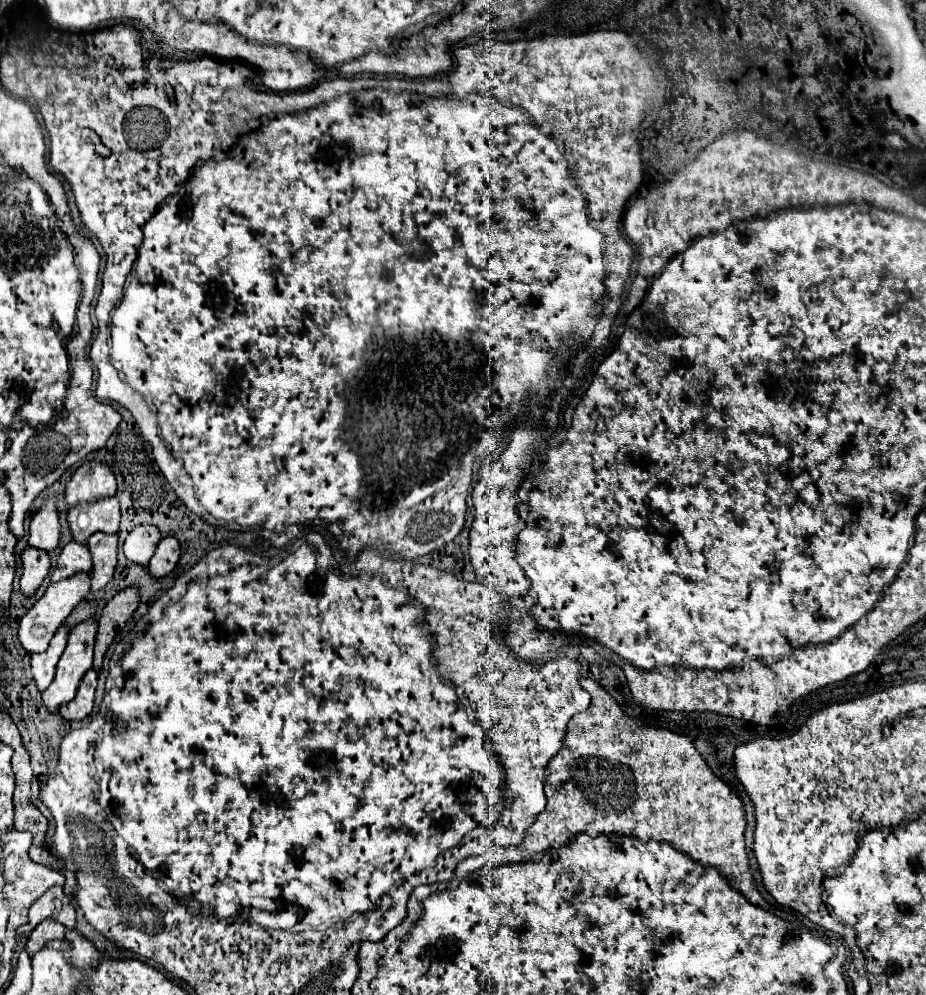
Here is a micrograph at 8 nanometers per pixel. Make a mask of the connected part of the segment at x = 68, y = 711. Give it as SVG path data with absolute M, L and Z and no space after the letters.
M88 670L88 672L86 672L86 676L84 676L82 682L80 682L80 688L78 688L76 698L60 708L62 718L66 718L68 722L72 722L72 720L84 720L86 716L90 716L90 712L92 712L92 708L94 708L96 678L98 678L98 676L96 676L94 670Z

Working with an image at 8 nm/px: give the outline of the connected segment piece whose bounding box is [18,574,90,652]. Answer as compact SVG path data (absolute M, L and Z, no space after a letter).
M76 574L76 576L68 578L68 580L60 580L56 584L50 584L48 590L44 592L44 596L20 620L18 638L20 638L20 644L24 646L24 650L26 652L44 652L48 648L52 636L60 628L60 624L64 624L64 620L68 618L68 614L72 612L72 608L88 592L90 592L90 576L86 576L86 574Z

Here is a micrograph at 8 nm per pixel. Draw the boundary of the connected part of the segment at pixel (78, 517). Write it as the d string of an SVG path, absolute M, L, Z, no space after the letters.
M106 498L94 504L78 504L68 512L68 526L76 542L86 542L92 534L116 534L120 524L120 504L116 498Z

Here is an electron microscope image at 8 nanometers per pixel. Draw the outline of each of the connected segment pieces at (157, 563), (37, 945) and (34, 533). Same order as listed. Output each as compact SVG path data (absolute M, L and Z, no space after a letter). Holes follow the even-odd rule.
M162 538L150 564L148 564L148 574L152 578L162 578L166 574L170 574L180 558L180 544L176 538Z
M47 918L43 920L28 936L26 952L32 956L36 950L40 950L50 940L64 940L66 928L56 920ZM36 940L36 942L34 942Z
M48 500L42 510L38 510L30 522L28 544L38 550L52 552L60 540L60 522L54 508L54 500Z

